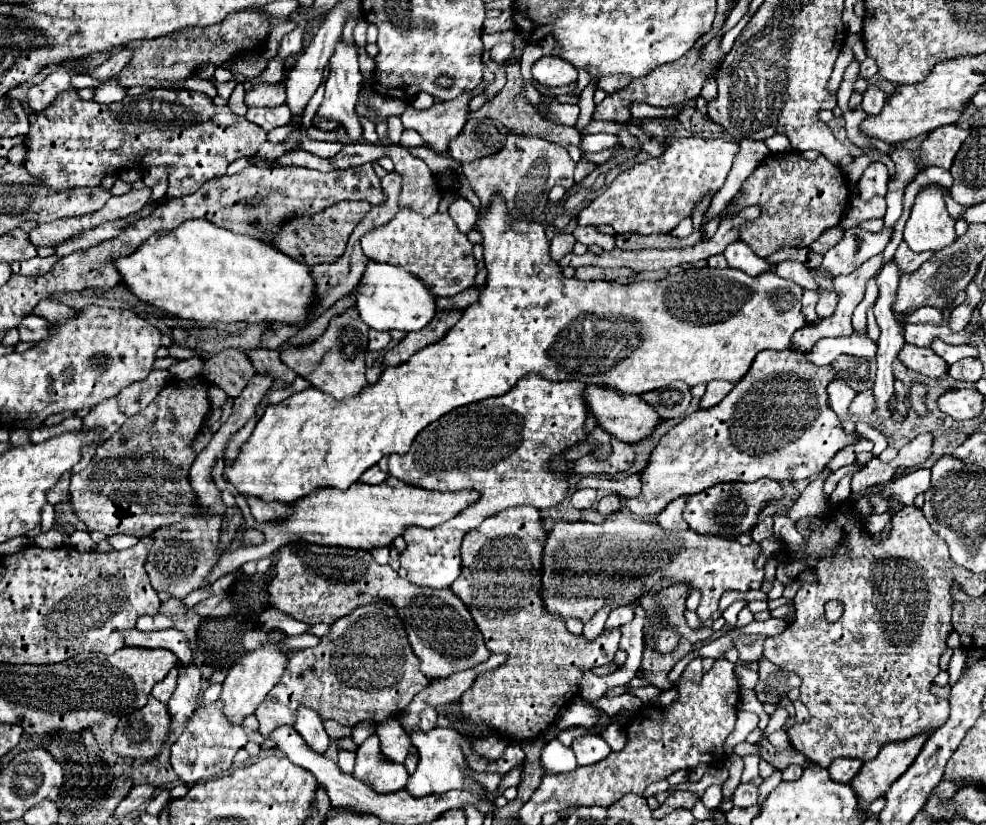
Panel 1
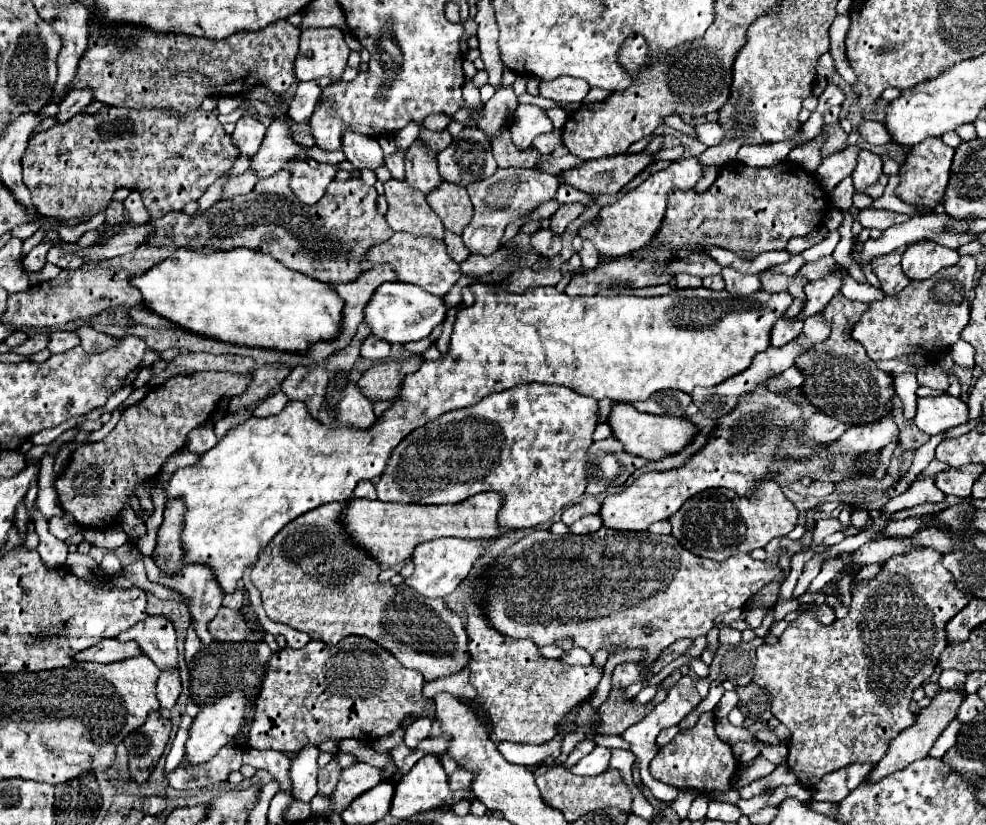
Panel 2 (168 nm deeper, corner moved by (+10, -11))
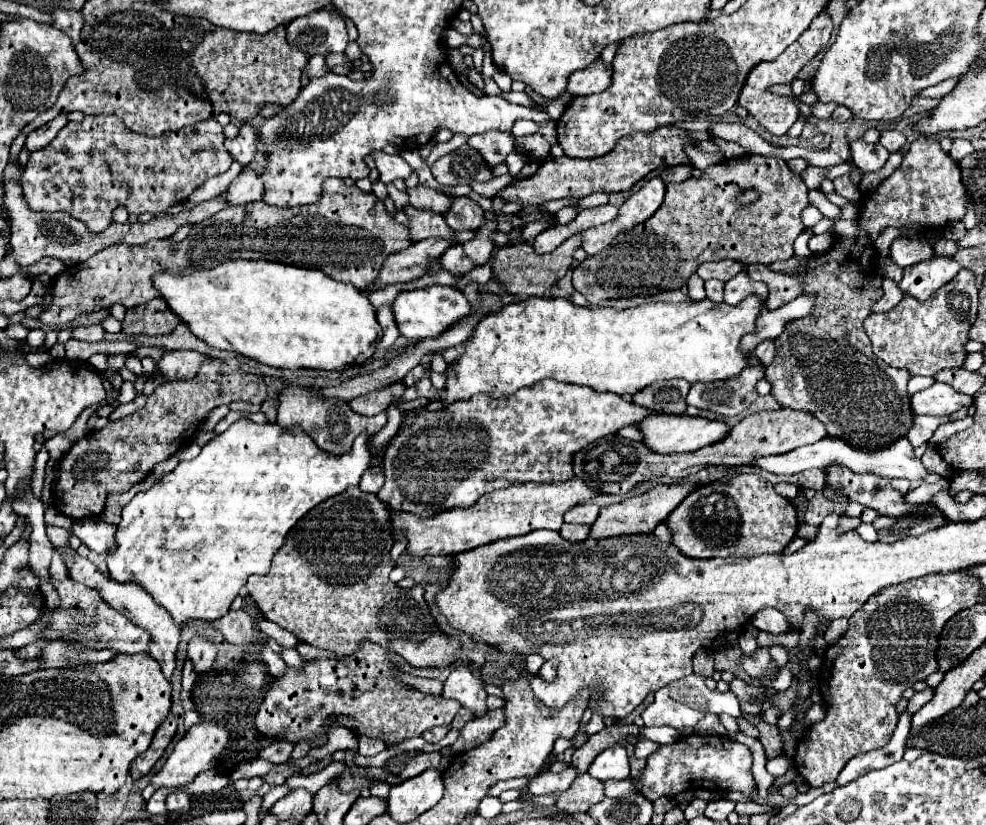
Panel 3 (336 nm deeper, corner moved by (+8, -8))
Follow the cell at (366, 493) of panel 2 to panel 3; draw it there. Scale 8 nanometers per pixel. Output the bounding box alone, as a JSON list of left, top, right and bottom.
[359,471,385,493]

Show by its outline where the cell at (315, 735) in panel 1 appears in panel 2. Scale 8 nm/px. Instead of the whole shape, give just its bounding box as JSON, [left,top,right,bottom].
[291,744,319,802]

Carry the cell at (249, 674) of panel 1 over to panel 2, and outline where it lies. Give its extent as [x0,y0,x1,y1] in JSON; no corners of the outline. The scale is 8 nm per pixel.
[185,688,247,764]

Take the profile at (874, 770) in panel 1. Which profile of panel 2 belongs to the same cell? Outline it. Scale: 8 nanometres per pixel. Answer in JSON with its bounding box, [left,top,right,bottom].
[867,690,961,784]

